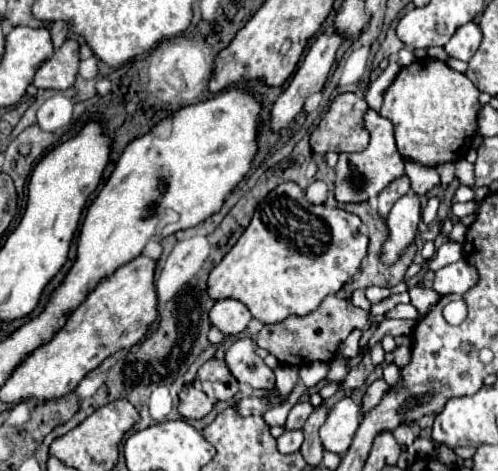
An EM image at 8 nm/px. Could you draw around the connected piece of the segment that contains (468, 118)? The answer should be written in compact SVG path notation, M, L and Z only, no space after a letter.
M425 57L403 67L385 91L381 115L395 125L397 149L421 165L439 165L461 159L477 133L479 89L447 63Z

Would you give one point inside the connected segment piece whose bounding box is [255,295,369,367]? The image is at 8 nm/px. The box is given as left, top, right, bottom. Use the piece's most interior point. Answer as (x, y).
(298, 341)

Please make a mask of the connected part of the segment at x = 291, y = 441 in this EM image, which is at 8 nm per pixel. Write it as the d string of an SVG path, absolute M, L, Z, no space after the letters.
M285 431L285 433L277 439L277 449L279 449L281 453L289 455L289 453L299 451L301 443L303 443L303 431Z

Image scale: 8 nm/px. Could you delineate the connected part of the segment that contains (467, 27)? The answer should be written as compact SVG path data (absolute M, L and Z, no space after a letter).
M471 21L471 23L465 23L463 27L459 27L459 31L455 31L451 41L445 45L445 51L449 57L469 61L471 55L479 49L479 43L481 43L481 31L479 31L477 23Z

